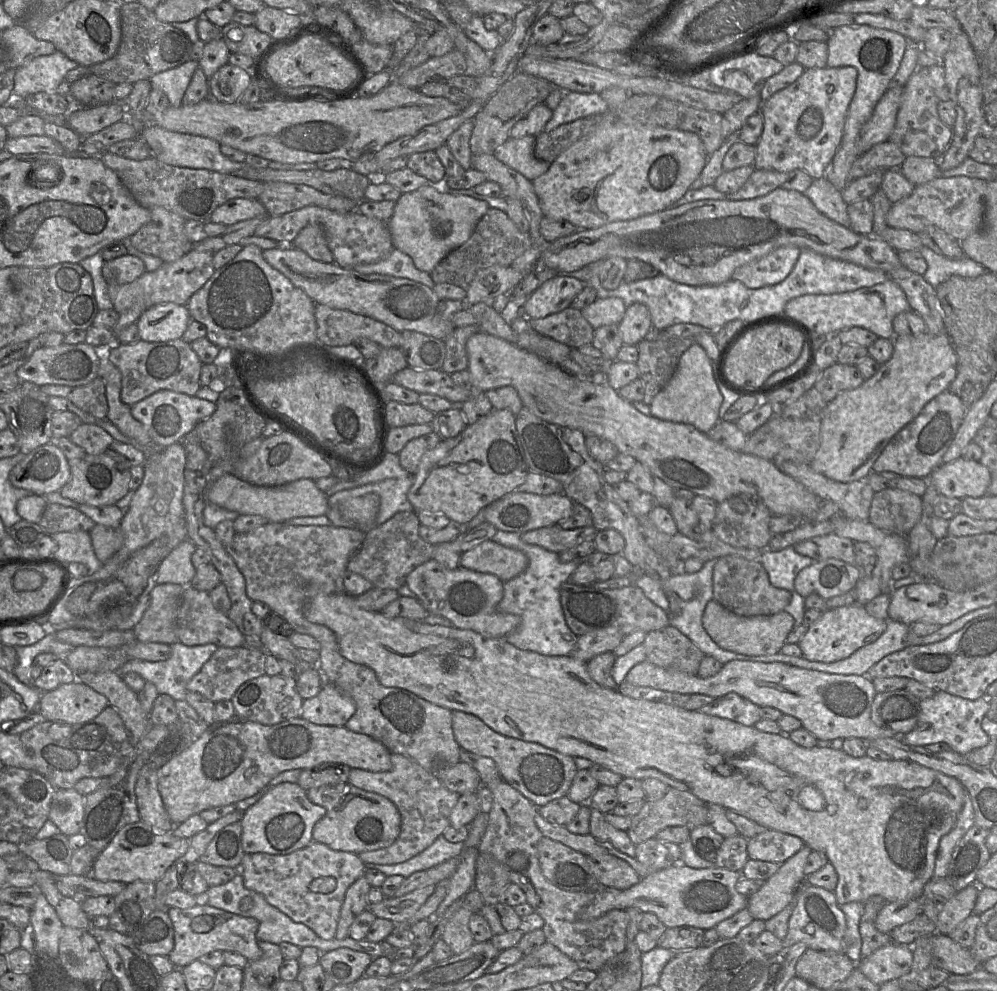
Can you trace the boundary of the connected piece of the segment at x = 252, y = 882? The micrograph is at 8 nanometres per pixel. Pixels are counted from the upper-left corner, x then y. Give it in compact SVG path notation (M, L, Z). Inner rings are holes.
M312 841L303 849L286 855L253 853L244 855L239 873L244 886L261 894L265 900L296 923L302 923L313 930L320 938L335 938L341 908L347 889L362 875L366 864L357 854L336 851L327 845ZM333 877L336 887L331 893L314 893L308 889L311 880Z

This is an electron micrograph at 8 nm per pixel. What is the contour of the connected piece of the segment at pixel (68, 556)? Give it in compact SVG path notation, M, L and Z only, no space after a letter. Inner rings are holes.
M60 532L50 536L57 544L57 550L53 555L55 558L67 564L71 562L84 564L90 575L103 566L94 552L89 532Z

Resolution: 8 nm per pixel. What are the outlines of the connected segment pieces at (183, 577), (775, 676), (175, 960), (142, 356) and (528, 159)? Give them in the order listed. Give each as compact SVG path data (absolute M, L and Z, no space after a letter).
M189 539L174 548L158 565L156 583L189 586L196 574L191 560L196 549L196 545Z
M648 660L632 667L625 681L654 689L681 694L703 694L713 699L734 692L759 707L772 707L785 715L799 719L802 727L817 740L860 738L871 741L894 737L871 720L871 705L877 694L872 680L866 675L842 675L795 667L782 662L732 660L708 678L658 667Z
M195 905L192 908L170 907L167 913L173 923L174 947L168 955L175 968L182 969L200 957L214 951L237 952L249 962L262 957L256 933L259 922L251 917L242 917L209 905Z
M181 338L166 342L139 340L132 344L113 344L106 349L105 356L121 373L120 398L129 406L159 390L171 390L195 396L201 387L199 378L203 363L191 345Z
M535 136L509 137L493 154L502 163L532 181L544 174L551 163L538 159L534 154Z

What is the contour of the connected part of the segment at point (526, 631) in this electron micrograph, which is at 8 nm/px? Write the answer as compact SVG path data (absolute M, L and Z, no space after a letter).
M498 530L491 538L503 546L518 549L528 558L526 570L517 577L504 582L504 594L497 605L497 610L503 613L515 614L520 617L520 625L504 639L521 650L529 650L547 656L566 656L571 653L577 643L578 636L568 627L560 602L561 585L570 580L571 575L583 560L561 562L559 554L540 546L528 544L521 539L521 534Z

